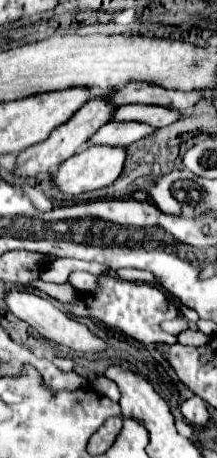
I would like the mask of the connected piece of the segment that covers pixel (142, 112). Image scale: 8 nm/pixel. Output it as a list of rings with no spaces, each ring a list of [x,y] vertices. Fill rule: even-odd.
[[[121,105],[113,111],[113,121],[139,121],[157,127],[157,125],[171,125],[183,115],[185,113],[157,105]]]

